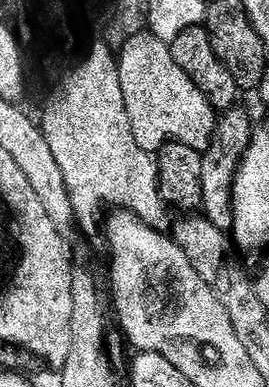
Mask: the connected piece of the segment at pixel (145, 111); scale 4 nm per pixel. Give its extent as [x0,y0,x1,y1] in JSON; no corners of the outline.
[118,32,217,152]

